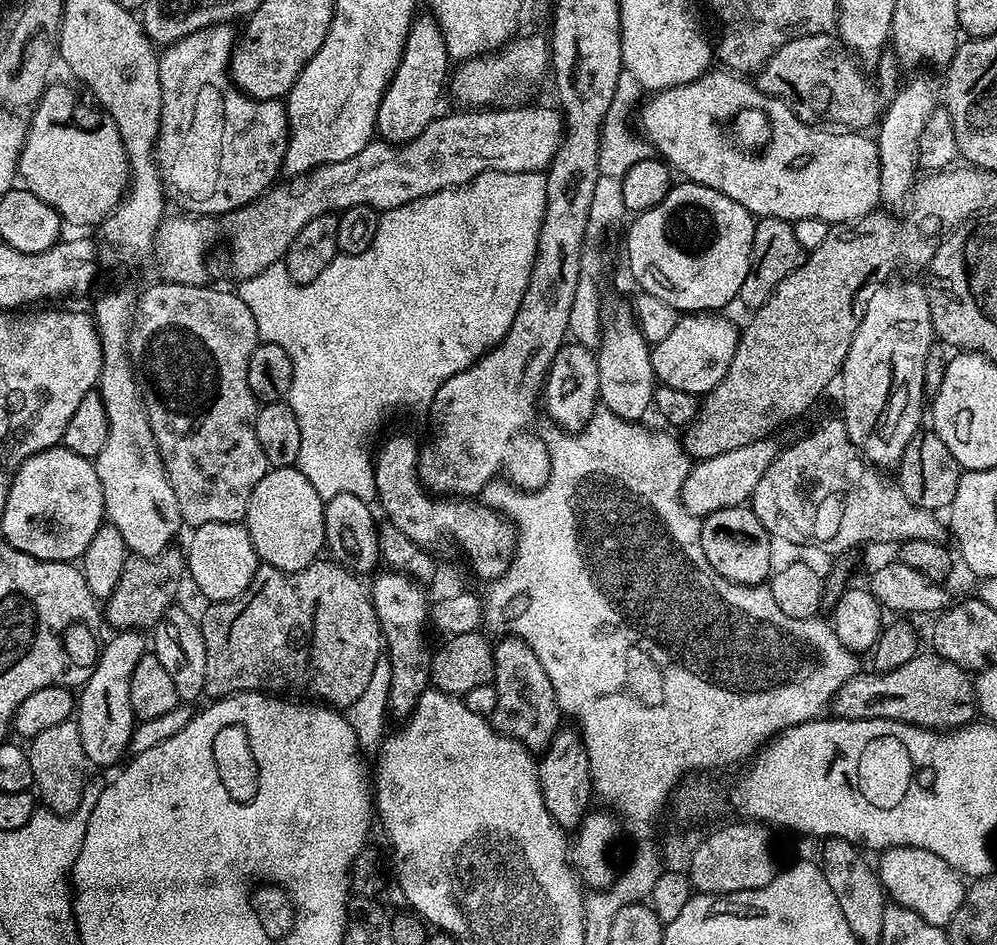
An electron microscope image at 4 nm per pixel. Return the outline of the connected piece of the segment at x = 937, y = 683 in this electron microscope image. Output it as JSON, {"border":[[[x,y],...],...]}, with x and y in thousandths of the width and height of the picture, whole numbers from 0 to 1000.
{"border":[[[924,689],[917,696],[913,696],[913,701],[901,705],[901,709],[896,711],[870,710],[860,710],[859,714],[852,717],[835,738],[832,749],[834,752],[839,752],[836,754],[840,759],[849,762],[900,762],[901,764],[916,766],[922,770],[934,770],[936,772],[963,770],[980,761],[979,725],[972,708],[945,696],[940,690]]]}

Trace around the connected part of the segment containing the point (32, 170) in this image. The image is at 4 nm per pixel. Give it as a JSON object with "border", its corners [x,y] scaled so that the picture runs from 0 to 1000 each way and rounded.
{"border":[[[63,87],[50,88],[27,128],[28,145],[20,160],[19,189],[60,228],[61,234],[98,239],[128,202],[130,179],[120,139],[111,129],[97,135],[64,131],[76,114],[76,102]]]}

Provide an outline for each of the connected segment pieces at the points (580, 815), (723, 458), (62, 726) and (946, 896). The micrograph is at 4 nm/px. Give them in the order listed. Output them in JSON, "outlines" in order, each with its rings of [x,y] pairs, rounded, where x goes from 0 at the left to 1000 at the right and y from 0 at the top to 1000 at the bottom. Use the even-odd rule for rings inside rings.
{"outlines":[[[[563,769],[541,801],[540,816],[548,857],[552,857],[552,861],[562,871],[563,876],[567,878],[581,877],[582,871],[592,858],[590,850],[596,847],[596,839],[592,806],[588,802],[588,789],[577,769]]],[[[774,463],[757,466],[752,468],[752,472],[740,472],[736,476],[728,476],[711,487],[695,490],[690,496],[690,505],[682,520],[682,530],[688,535],[691,544],[699,548],[705,548],[716,544],[716,540],[728,540],[732,535],[749,534],[753,530],[756,514],[760,514],[764,502],[768,502],[770,494],[778,487],[780,473],[778,474],[776,467],[777,465]]],[[[71,761],[58,764],[58,768],[49,768],[42,772],[42,777],[27,784],[26,795],[30,802],[32,829],[43,854],[60,863],[69,863],[74,857],[78,857],[84,843],[84,831],[90,824],[90,810],[82,792],[79,765]]],[[[917,895],[888,897],[882,906],[881,926],[888,945],[906,961],[920,965],[929,977],[950,983],[967,953],[968,928],[959,923],[953,912],[945,912],[941,904]]]]}

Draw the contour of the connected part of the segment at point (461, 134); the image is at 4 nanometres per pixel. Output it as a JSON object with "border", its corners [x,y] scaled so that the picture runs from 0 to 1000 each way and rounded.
{"border":[[[506,112],[501,116],[457,116],[454,123],[442,121],[435,129],[431,129],[431,133],[427,133],[427,138],[423,138],[419,146],[411,150],[390,152],[388,148],[375,146],[370,152],[363,154],[363,159],[359,159],[355,167],[347,167],[347,171],[325,174],[304,188],[285,193],[289,194],[285,196],[282,194],[276,201],[262,207],[257,215],[249,216],[238,224],[230,224],[224,230],[223,237],[229,244],[229,267],[233,270],[234,290],[241,296],[255,294],[255,290],[263,290],[263,286],[282,278],[289,270],[295,252],[299,252],[303,239],[307,239],[307,235],[320,229],[340,226],[346,224],[351,218],[371,218],[378,222],[407,218],[407,214],[415,214],[439,201],[469,195],[477,186],[489,183],[545,183],[554,172],[556,163],[562,158],[562,150],[566,146],[566,125],[557,113],[556,115],[526,113]]]}

